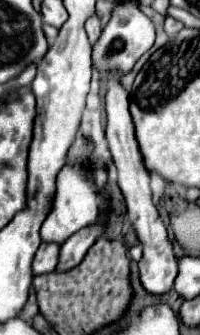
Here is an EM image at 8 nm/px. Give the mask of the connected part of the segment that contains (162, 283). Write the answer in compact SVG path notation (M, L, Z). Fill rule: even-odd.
M110 79L108 85L108 93L106 93L106 111L108 111L108 127L106 127L106 139L110 145L110 153L112 159L118 167L118 185L124 193L126 199L126 207L128 207L128 217L144 245L144 255L138 263L140 267L140 283L148 293L156 293L162 295L166 291L170 291L170 287L174 285L174 279L178 275L178 259L172 251L172 243L168 241L168 233L166 227L162 223L162 219L158 217L158 211L152 203L152 191L150 191L150 171L144 165L142 153L140 153L140 145L136 141L134 135L134 123L132 123L132 115L128 111L128 93L122 89L122 85L114 79Z

